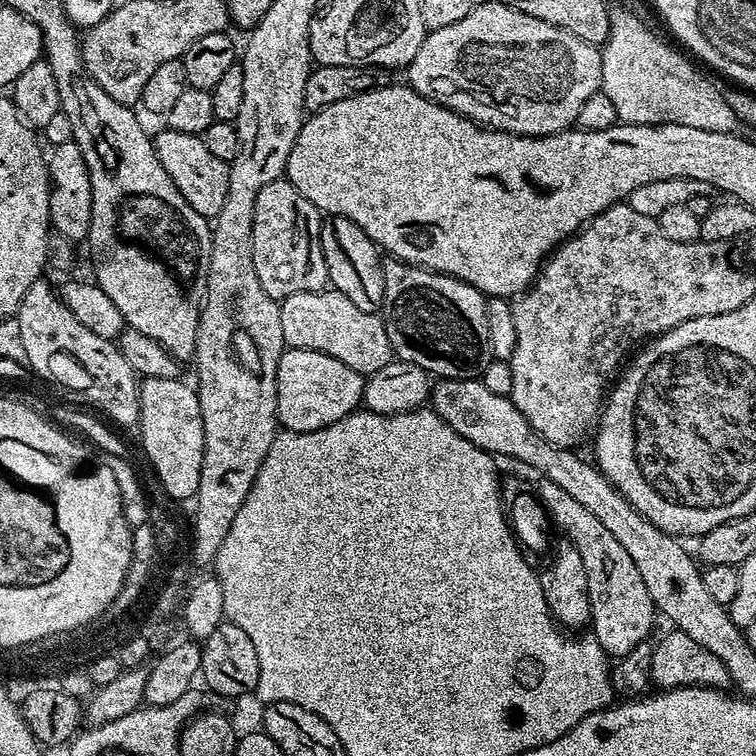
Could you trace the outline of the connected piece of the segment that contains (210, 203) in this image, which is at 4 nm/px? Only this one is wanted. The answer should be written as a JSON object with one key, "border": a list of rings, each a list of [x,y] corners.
{"border":[[[165,127],[163,131],[158,134],[155,133],[154,136],[158,162],[162,162],[166,174],[170,176],[174,186],[182,194],[182,198],[194,210],[198,210],[198,214],[215,218],[220,212],[221,197],[219,195],[212,196],[212,192],[223,194],[228,189],[229,161],[222,158],[214,158],[214,154],[210,154],[210,150],[206,150],[203,139],[199,136],[182,134],[170,127]]]}

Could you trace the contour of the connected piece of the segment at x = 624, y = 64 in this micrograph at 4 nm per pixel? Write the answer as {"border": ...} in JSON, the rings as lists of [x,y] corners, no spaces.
{"border":[[[624,8],[611,13],[610,34],[600,54],[600,86],[606,98],[614,102],[617,121],[621,124],[685,124],[698,126],[698,130],[733,131],[738,121],[728,105],[727,95],[720,93],[695,68],[697,65],[676,48],[659,40],[634,13]]]}

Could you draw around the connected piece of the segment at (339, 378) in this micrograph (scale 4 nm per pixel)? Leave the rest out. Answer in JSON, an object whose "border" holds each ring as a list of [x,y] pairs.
{"border":[[[288,348],[278,362],[276,375],[276,418],[281,429],[289,432],[322,430],[361,407],[365,377],[350,370],[346,362],[330,358],[318,350]]]}

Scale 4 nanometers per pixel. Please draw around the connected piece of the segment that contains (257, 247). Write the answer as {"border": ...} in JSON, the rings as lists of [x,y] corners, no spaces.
{"border":[[[287,178],[262,186],[254,202],[252,261],[262,290],[277,302],[299,292],[322,292],[329,287],[326,258],[322,258],[322,213]]]}

